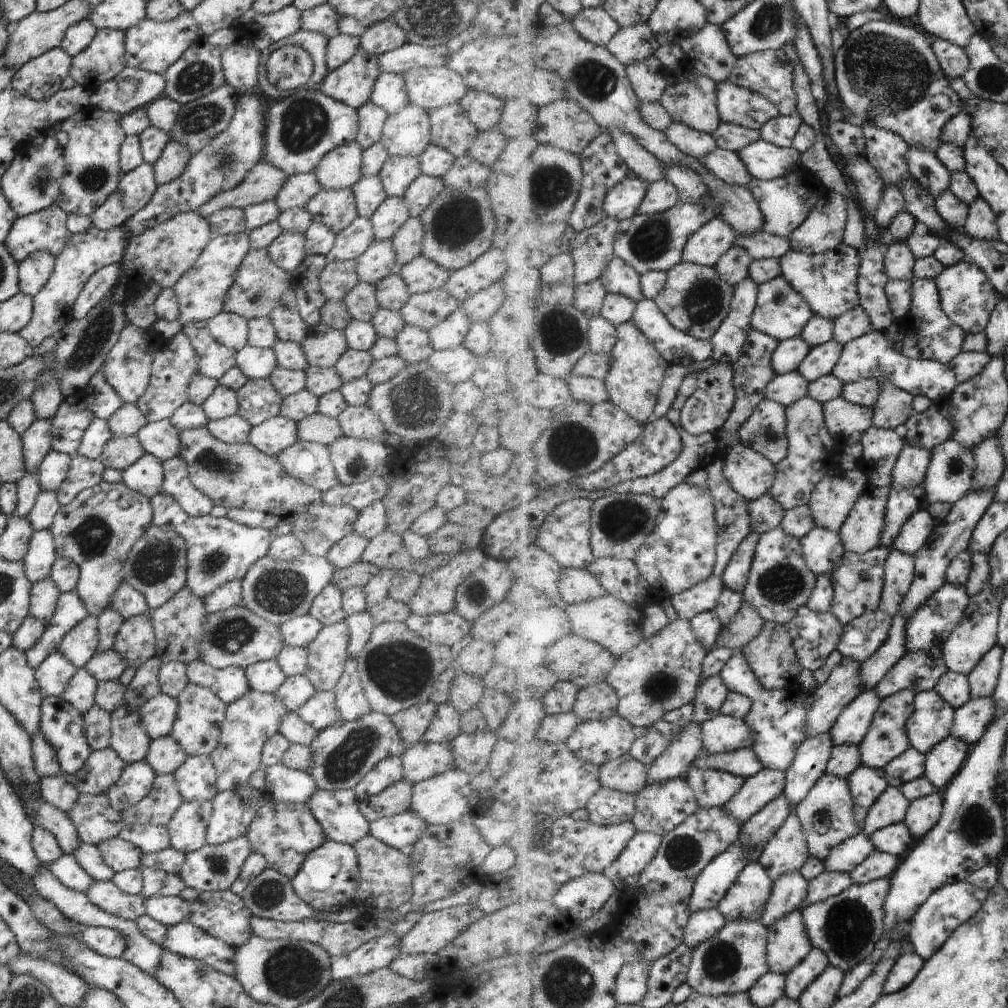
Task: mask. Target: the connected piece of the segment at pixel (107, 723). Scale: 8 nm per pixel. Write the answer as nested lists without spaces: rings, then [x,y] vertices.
[[[95,704],[83,714],[83,717],[84,734],[91,750],[104,750],[110,747],[111,713]]]

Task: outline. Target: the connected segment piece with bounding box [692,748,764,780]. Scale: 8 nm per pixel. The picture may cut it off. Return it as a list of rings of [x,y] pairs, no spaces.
[[[742,748],[724,754],[708,754],[703,752],[692,768],[713,768],[724,772],[738,774],[744,779],[758,776],[764,770],[764,764],[752,748]]]

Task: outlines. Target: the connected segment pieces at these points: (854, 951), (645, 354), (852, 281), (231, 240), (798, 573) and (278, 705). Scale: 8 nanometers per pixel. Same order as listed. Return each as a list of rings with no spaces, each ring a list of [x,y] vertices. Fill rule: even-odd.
[[[891,878],[876,882],[856,883],[842,894],[828,900],[806,904],[803,907],[808,932],[815,948],[828,953],[832,965],[843,968],[845,972],[859,967],[884,939],[884,917],[886,916],[888,896],[892,892]]]
[[[634,321],[620,324],[618,328],[618,344],[612,355],[612,370],[605,383],[610,391],[612,404],[625,410],[632,418],[647,424],[650,416],[656,414],[656,406],[660,390],[664,386],[666,372],[672,363],[662,356],[656,345],[636,326]]]
[[[847,244],[836,250],[814,255],[792,249],[781,259],[783,275],[792,281],[794,288],[808,300],[815,316],[836,320],[862,304],[859,280],[863,268],[859,250]]]
[[[247,233],[235,235],[220,235],[213,237],[198,256],[198,260],[182,274],[172,290],[180,302],[180,322],[183,326],[192,323],[205,323],[209,318],[220,314],[224,308],[224,299],[228,289],[234,284],[237,270],[244,257],[251,249]]]
[[[780,526],[776,530],[763,534],[760,538],[758,550],[756,550],[756,562],[754,562],[750,580],[744,591],[744,597],[746,602],[750,602],[762,614],[765,621],[785,625],[791,623],[799,615],[802,607],[809,606],[818,582],[819,576],[812,570],[804,554],[803,541],[792,536],[792,533],[786,532],[784,527]]]
[[[248,689],[248,692],[238,700],[227,704],[218,744],[209,754],[218,774],[218,791],[232,790],[240,784],[248,784],[250,776],[262,768],[262,748],[279,732],[280,720],[284,720],[284,714],[288,714],[288,708],[275,694],[252,689]]]

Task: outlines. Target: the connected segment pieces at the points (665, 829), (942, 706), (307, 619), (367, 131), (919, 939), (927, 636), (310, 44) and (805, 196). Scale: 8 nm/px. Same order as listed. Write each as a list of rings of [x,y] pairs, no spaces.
[[[685,777],[674,778],[674,780],[668,780],[668,782],[654,781],[637,795],[637,810],[633,821],[638,830],[661,834],[665,837],[677,826],[684,824],[700,808],[696,790],[692,788],[692,784]]]
[[[936,689],[917,694],[916,712],[908,723],[914,747],[928,754],[953,735],[955,709]]]
[[[310,613],[279,625],[284,643],[294,647],[307,647],[318,636],[322,627],[323,625]]]
[[[371,100],[356,109],[358,132],[355,141],[363,148],[370,148],[382,138],[382,129],[389,115]]]
[[[958,882],[958,884],[950,884],[944,887],[944,890],[940,889],[936,891],[922,907],[916,913],[913,918],[914,924],[912,924],[911,930],[911,949],[920,953],[920,956],[926,958],[932,958],[946,942],[948,938],[956,932],[958,926],[962,926],[964,922],[970,922],[972,918],[975,918],[976,914],[979,914],[982,910],[982,906],[988,902],[988,896],[991,892],[986,888],[978,888],[976,884],[968,884],[966,882]]]
[[[948,582],[944,588],[940,588],[940,592],[936,592],[936,596],[932,596],[932,600],[928,600],[928,604],[924,604],[920,612],[916,612],[916,616],[910,619],[907,626],[908,652],[932,650],[934,647],[946,644],[952,632],[966,620],[968,607],[971,606],[971,597],[967,586],[964,585]]]
[[[300,29],[296,34],[280,40],[270,46],[270,50],[284,48],[284,46],[301,46],[310,54],[313,62],[312,76],[308,80],[308,84],[304,88],[314,89],[324,80],[329,70],[326,64],[326,52],[328,46],[328,38],[324,34],[318,32],[306,32]]]
[[[797,173],[771,181],[756,178],[752,180],[747,187],[756,196],[762,209],[762,214],[764,214],[764,231],[776,236],[791,238],[803,226],[804,222],[810,218],[816,204],[822,200],[822,196],[820,196],[818,188],[804,183],[803,177],[798,176]]]

